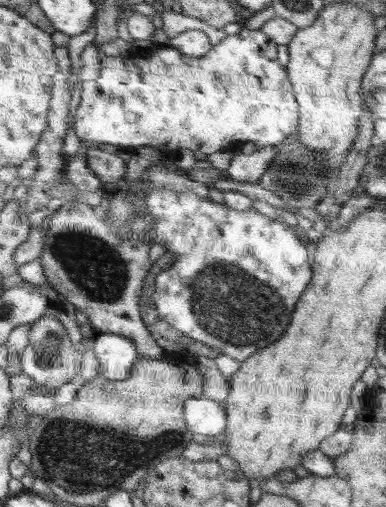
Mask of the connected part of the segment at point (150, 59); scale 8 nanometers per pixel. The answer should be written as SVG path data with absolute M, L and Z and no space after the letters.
M243 26L239 34L235 36L228 35L219 45L212 46L208 53L201 57L189 57L170 46L155 44L153 48L149 49L149 54L135 51L131 56L125 58L102 58L101 64L103 67L98 78L82 81L81 101L77 106L77 110L75 110L75 134L85 143L92 143L93 145L98 143L113 144L131 152L143 145L151 146L151 148L159 149L163 156L177 153L181 148L189 148L193 152L200 150L207 155L223 150L237 152L247 142L254 142L257 147L266 147L285 141L289 135L294 136L298 129L299 110L293 86L289 78L287 78L287 70L277 59L277 48L278 45L273 40L270 40L261 29L250 30Z

